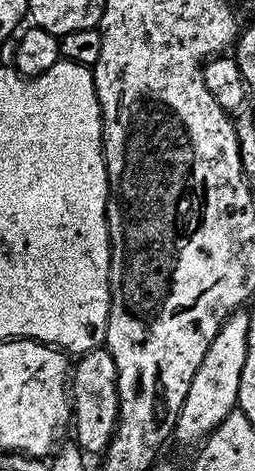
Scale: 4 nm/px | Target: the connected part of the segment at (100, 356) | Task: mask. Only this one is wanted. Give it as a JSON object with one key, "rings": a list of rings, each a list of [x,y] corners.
{"rings":[[[104,347],[91,349],[83,353],[72,365],[72,433],[76,438],[76,444],[83,454],[101,454],[114,437],[114,428],[118,426],[118,376],[116,375],[116,363],[112,355]]]}

